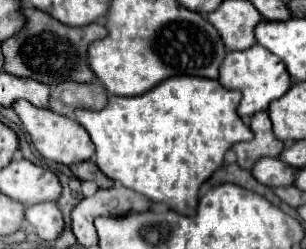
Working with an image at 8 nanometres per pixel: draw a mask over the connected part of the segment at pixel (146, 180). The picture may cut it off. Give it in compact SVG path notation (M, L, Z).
M172 76L140 96L110 96L108 104L98 112L76 110L74 120L90 134L96 146L94 162L108 178L146 196L152 202L164 202L174 212L190 216L198 204L198 188L212 176L214 170L222 166L226 150L240 140L252 138L252 130L236 114L240 98L242 96L238 90L226 90L216 80Z

